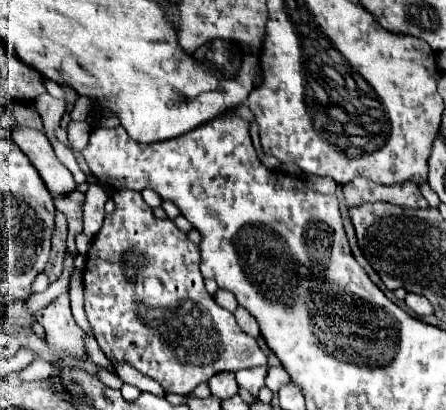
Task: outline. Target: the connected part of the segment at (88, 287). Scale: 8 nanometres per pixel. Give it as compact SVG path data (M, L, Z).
M121 190L121 192L115 192L113 196L113 202L115 202L115 210L113 214L107 214L105 216L105 224L103 228L99 230L99 234L93 238L91 242L91 248L87 252L87 264L85 264L85 270L83 270L83 284L85 284L85 314L87 314L87 320L93 328L93 336L95 340L99 342L101 350L105 352L107 358L111 360L117 360L117 362L129 362L133 368L137 368L139 372L143 372L145 376L157 380L165 392L175 392L175 394L191 394L195 390L195 386L199 386L201 382L207 382L211 376L219 374L219 372L237 372L237 370L243 370L243 368L253 368L253 366L267 366L267 356L265 352L259 348L257 340L247 336L239 324L235 322L235 316L221 308L213 296L205 290L205 284L203 284L203 276L201 276L201 270L199 270L199 246L193 244L185 232L181 232L173 222L161 222L159 218L153 216L153 210L143 202L141 194L139 192L133 192L133 190Z

